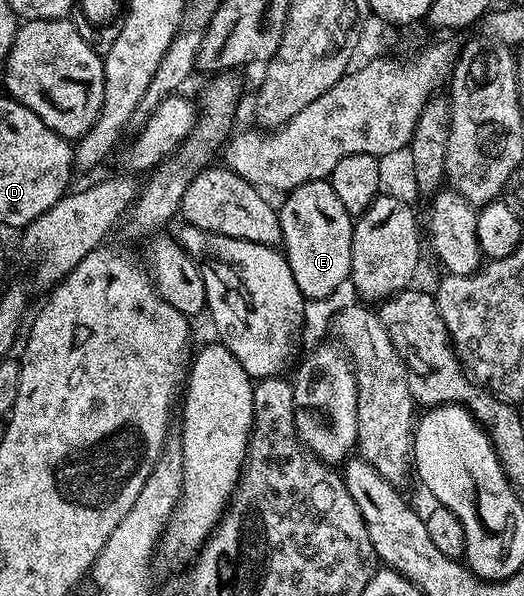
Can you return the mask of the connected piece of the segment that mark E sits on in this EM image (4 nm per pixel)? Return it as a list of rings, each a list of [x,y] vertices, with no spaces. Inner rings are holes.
[[[330,181],[301,184],[278,207],[283,240],[282,253],[301,288],[304,299],[327,298],[351,276],[351,227],[353,216],[341,204]]]

